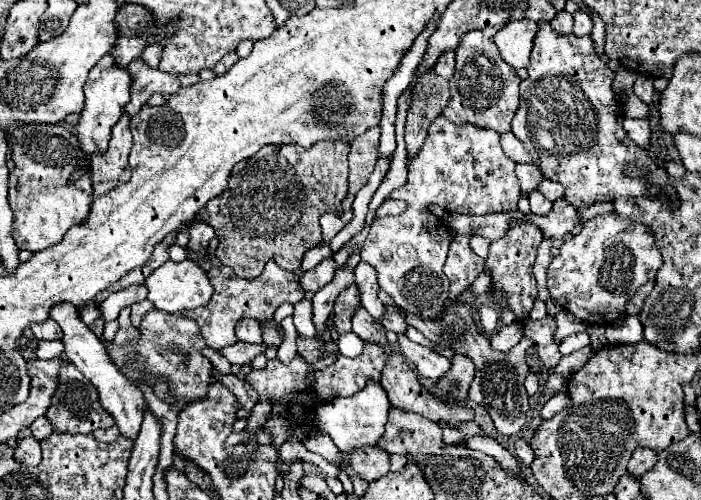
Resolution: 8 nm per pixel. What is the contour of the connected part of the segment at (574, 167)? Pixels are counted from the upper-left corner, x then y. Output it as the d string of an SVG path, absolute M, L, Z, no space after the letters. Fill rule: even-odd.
M538 22L540 32L536 34L534 40L534 50L530 56L530 66L528 66L528 78L520 84L520 108L514 114L512 120L512 134L526 146L526 150L532 154L534 164L540 166L542 174L546 180L560 182L566 188L566 200L570 204L578 206L590 206L594 202L602 200L616 200L622 196L644 196L644 188L648 182L654 186L660 186L668 192L666 204L676 206L676 192L668 184L668 172L660 166L656 166L648 154L642 148L636 148L626 138L626 132L622 128L624 116L622 116L622 106L618 104L612 82L614 82L614 72L594 54L594 42L590 36L556 36L552 32L550 24ZM638 160L638 166L644 166L650 170L648 178L628 178L624 176L624 166Z

